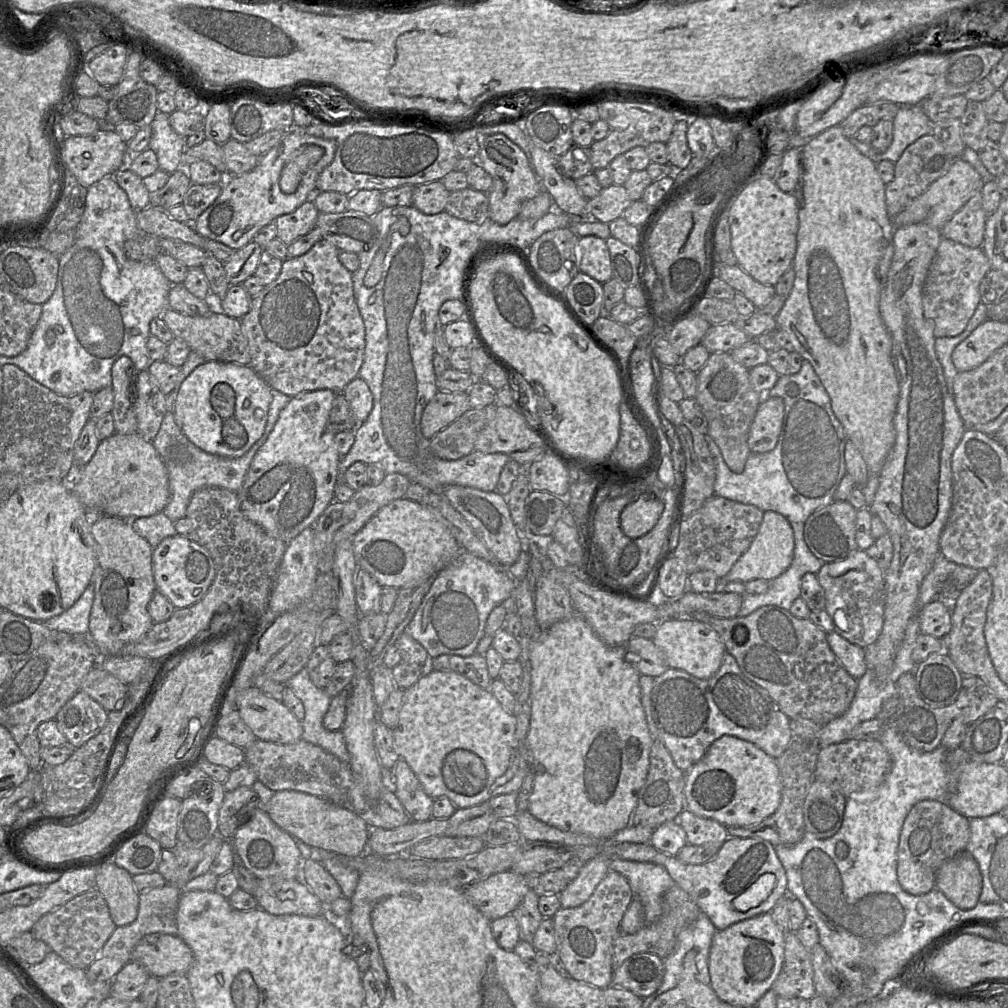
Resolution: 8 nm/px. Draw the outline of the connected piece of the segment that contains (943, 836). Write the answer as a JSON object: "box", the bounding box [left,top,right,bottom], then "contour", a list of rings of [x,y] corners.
{"box":[897,800,969,895],"contour":[[[935,800],[916,803],[904,820],[897,851],[897,878],[902,889],[912,895],[926,894],[934,889],[939,867],[966,850],[969,839],[969,819],[948,804]]]}

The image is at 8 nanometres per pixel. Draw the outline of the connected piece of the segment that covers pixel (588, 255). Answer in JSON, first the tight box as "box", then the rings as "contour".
{"box":[578,236,612,284],"contour":[[[583,236],[578,239],[579,271],[603,284],[612,278],[609,250],[604,239]]]}

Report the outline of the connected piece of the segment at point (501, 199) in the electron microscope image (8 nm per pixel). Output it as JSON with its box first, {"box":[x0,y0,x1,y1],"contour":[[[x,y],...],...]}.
{"box":[476,134,543,224],"contour":[[[504,134],[488,136],[480,147],[476,161],[493,179],[486,194],[489,198],[489,218],[497,224],[509,223],[518,216],[523,202],[536,197],[543,190],[524,151]]]}

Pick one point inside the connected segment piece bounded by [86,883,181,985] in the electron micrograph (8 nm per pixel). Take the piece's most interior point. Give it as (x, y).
(157, 909)

